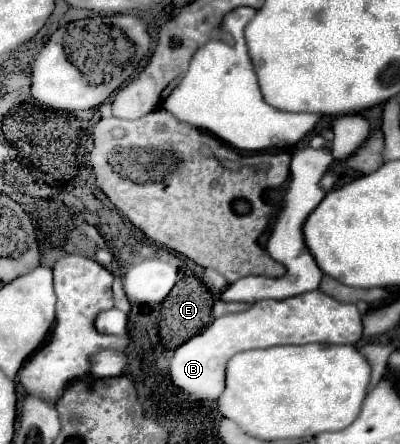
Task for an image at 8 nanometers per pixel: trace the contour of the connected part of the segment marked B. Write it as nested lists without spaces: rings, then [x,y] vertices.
[[[309,291],[283,301],[257,301],[247,311],[229,313],[215,319],[203,333],[185,341],[169,363],[169,375],[185,397],[195,401],[215,401],[225,389],[225,365],[241,351],[267,349],[275,345],[355,345],[361,339],[361,313],[353,303],[341,303],[321,291]]]

